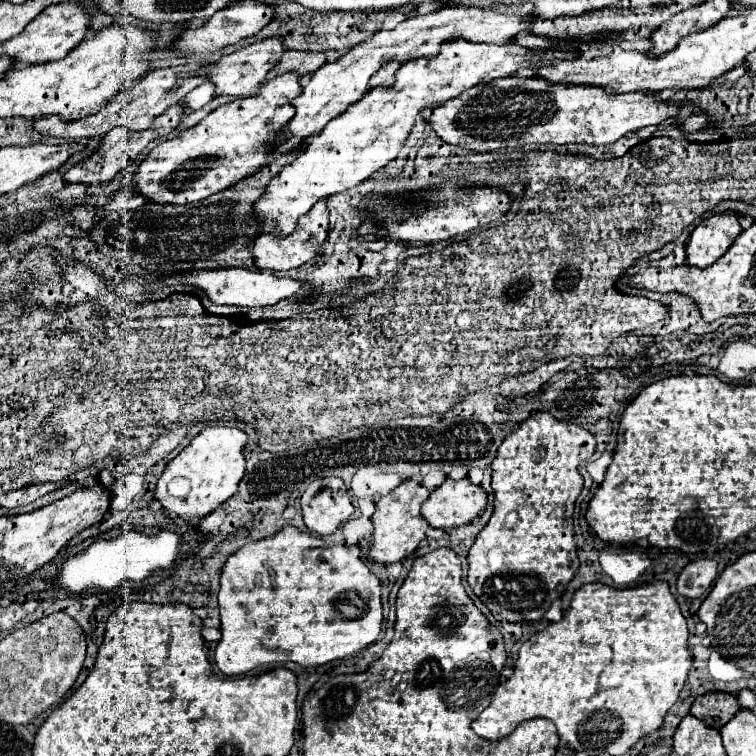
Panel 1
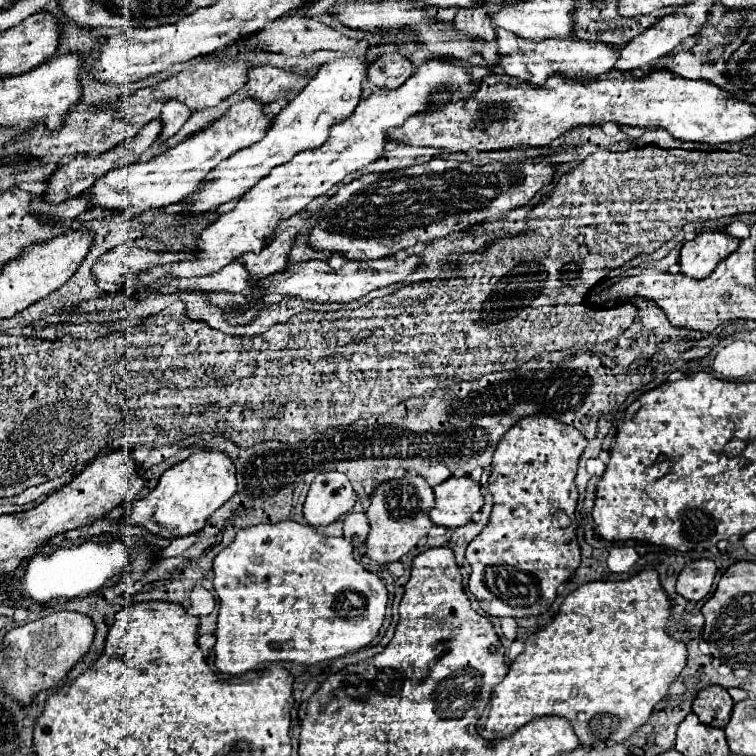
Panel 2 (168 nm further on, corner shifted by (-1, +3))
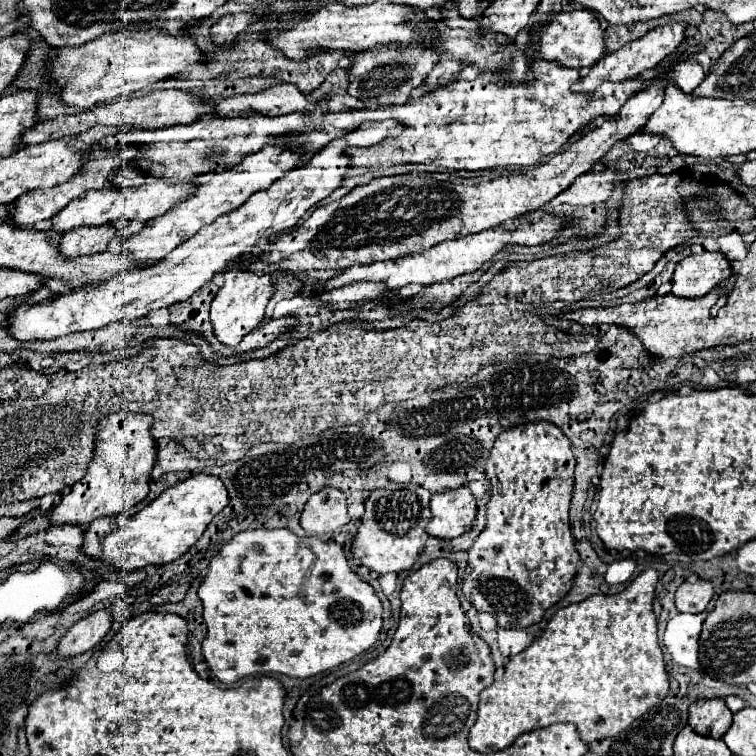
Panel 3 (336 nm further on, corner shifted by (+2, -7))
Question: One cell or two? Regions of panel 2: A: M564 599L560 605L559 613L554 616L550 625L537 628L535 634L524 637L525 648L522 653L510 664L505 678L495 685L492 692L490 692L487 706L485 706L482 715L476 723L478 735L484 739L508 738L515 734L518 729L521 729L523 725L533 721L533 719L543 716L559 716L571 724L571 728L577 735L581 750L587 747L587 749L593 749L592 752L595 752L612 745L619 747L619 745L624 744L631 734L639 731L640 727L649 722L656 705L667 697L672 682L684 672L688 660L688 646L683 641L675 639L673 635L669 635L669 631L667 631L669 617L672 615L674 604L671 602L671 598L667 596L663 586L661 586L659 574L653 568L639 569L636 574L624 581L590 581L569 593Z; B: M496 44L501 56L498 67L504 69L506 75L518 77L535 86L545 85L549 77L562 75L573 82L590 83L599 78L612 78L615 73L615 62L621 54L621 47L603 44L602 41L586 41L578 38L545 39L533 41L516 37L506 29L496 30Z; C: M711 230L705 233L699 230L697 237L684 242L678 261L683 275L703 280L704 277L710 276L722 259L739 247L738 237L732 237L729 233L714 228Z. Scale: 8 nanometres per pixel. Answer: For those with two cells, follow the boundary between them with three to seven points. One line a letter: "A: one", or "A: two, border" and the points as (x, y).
A: one
B: one
C: one

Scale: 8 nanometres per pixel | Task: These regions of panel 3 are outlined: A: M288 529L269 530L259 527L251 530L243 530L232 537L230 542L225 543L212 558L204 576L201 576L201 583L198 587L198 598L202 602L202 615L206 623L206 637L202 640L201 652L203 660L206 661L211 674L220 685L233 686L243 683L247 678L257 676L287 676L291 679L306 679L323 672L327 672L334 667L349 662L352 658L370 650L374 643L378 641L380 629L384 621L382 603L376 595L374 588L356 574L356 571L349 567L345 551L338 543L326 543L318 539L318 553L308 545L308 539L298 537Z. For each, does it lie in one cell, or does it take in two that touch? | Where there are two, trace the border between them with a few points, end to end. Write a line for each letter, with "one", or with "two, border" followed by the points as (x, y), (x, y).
A: one

